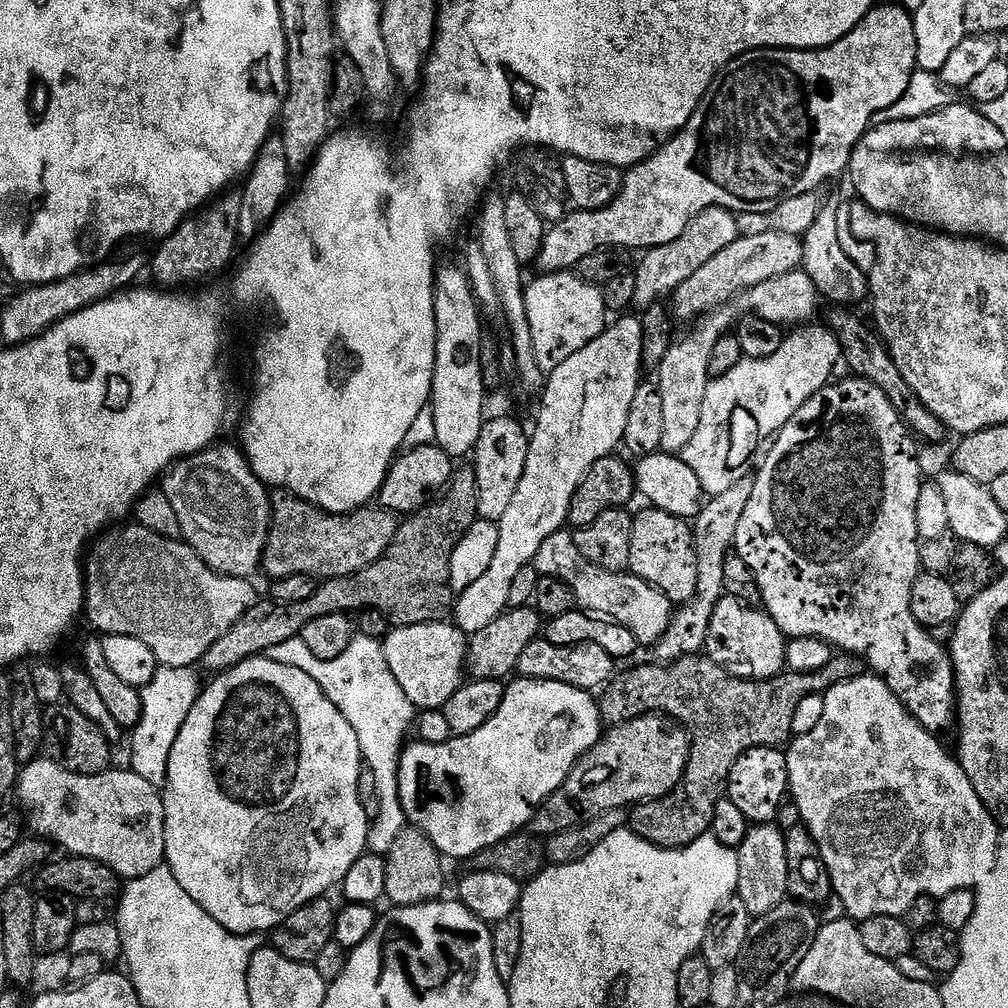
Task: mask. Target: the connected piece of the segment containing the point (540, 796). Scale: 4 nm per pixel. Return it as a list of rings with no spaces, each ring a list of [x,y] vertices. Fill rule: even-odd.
[[[513,679],[504,689],[502,706],[498,706],[498,714],[494,714],[494,718],[490,718],[490,722],[486,722],[486,726],[474,730],[474,734],[457,736],[445,744],[412,742],[413,744],[409,743],[405,747],[404,751],[400,753],[400,769],[398,770],[398,790],[400,791],[402,810],[406,814],[408,824],[418,831],[424,832],[426,838],[430,838],[430,842],[434,842],[434,846],[441,856],[445,858],[453,856],[454,859],[461,860],[461,862],[467,861],[469,857],[478,855],[487,847],[501,843],[516,833],[523,833],[531,825],[533,818],[536,817],[536,812],[546,802],[546,798],[550,798],[550,794],[554,794],[554,790],[558,790],[558,786],[562,786],[562,782],[566,782],[570,770],[574,770],[574,766],[579,760],[598,743],[601,735],[600,706],[597,697],[589,689],[566,686],[566,682],[554,682],[553,680]]]

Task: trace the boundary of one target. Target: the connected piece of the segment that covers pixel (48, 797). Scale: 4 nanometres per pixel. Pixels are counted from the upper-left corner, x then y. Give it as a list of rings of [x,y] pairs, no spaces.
[[[37,758],[21,767],[14,789],[20,795],[28,816],[32,819],[32,828],[37,837],[61,844],[65,853],[73,856],[94,858],[110,866],[125,881],[136,880],[139,876],[150,874],[150,870],[165,863],[166,822],[164,821],[164,797],[161,789],[131,770],[116,772],[109,770],[93,776],[80,776],[57,764],[55,760]]]

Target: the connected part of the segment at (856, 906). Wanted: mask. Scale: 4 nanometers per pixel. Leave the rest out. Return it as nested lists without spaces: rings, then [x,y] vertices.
[[[865,674],[842,682],[834,686],[830,691],[823,693],[824,709],[818,726],[810,730],[810,734],[802,734],[795,737],[787,745],[788,758],[788,786],[791,799],[796,799],[796,808],[800,811],[803,827],[818,842],[818,850],[828,867],[828,873],[832,879],[832,890],[835,899],[844,903],[844,908],[853,921],[859,922],[875,916],[903,917],[910,909],[911,904],[920,895],[930,895],[937,898],[944,897],[954,890],[963,888],[975,889],[976,885],[984,881],[994,870],[996,859],[1000,853],[1001,827],[996,819],[986,810],[982,798],[978,798],[978,790],[966,778],[966,770],[962,770],[959,759],[952,756],[939,744],[937,737],[926,731],[915,718],[906,710],[904,703],[892,693],[890,686],[875,674]]]

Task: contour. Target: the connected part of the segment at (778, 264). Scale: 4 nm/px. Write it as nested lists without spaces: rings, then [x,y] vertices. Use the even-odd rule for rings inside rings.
[[[770,231],[766,234],[750,234],[739,236],[726,250],[714,254],[706,266],[701,266],[697,272],[682,286],[678,286],[670,297],[671,307],[677,321],[695,321],[707,312],[735,301],[737,295],[770,278],[778,278],[782,274],[797,271],[804,263],[804,241],[794,234],[782,234]]]

